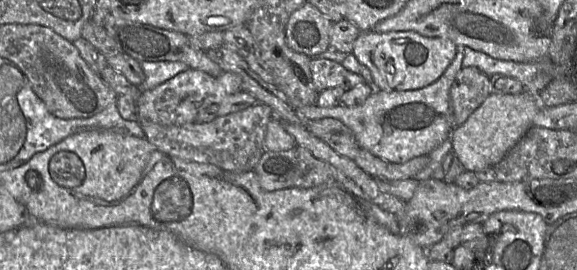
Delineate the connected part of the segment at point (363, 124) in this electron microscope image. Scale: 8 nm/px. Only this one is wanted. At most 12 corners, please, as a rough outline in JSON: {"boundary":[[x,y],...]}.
{"boundary":[[464,47],[432,84],[375,90],[362,105],[297,108],[335,118],[375,156],[402,164],[456,128],[450,89]]}

